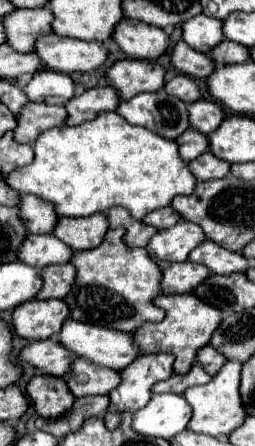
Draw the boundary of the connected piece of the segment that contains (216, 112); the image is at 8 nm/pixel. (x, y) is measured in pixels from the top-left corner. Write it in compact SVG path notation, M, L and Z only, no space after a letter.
M197 100L197 102L189 104L189 122L191 122L193 130L211 134L221 124L223 118L225 118L225 112L215 102Z

